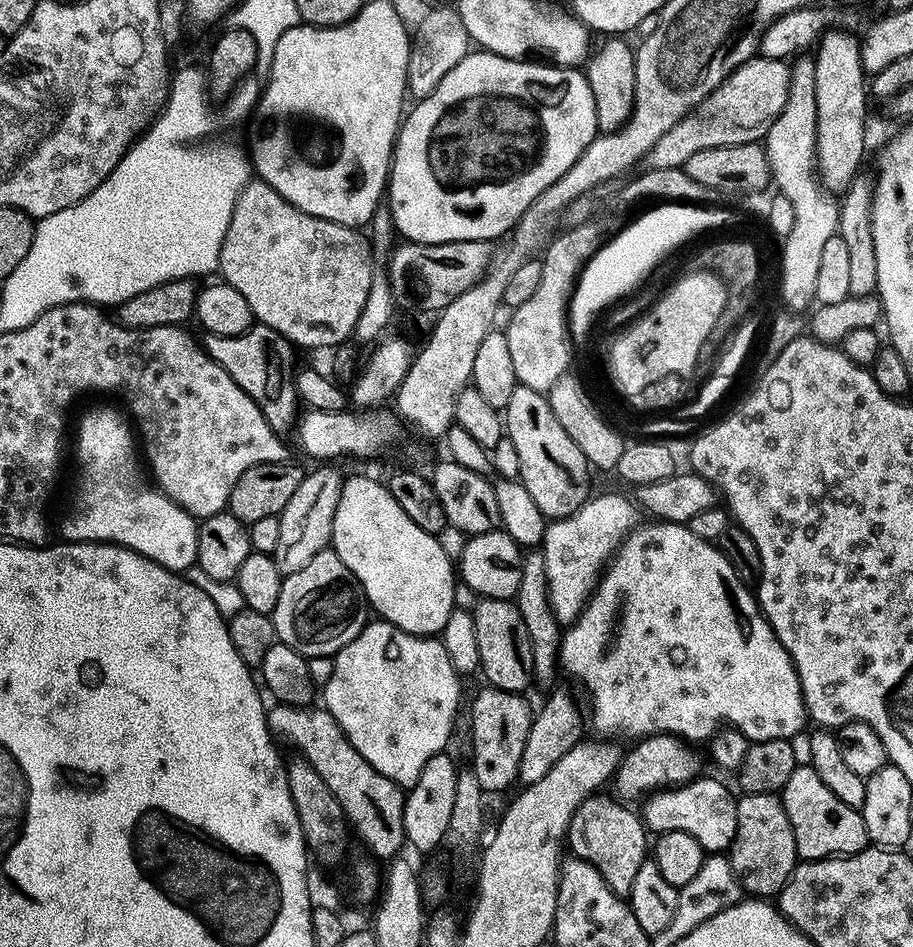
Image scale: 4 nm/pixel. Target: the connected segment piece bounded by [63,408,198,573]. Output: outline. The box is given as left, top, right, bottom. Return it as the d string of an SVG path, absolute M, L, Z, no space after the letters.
M92 408L80 420L80 425L75 425L74 436L76 432L76 464L80 467L80 473L76 476L76 497L72 500L72 513L64 520L63 539L68 542L99 542L102 544L118 544L121 548L129 548L154 562L158 562L163 568L169 568L172 572L183 573L185 570L193 567L196 562L196 551L198 550L198 527L197 517L191 516L182 506L178 506L170 497L159 488L153 486L140 473L140 464L136 461L136 452L138 456L138 444L132 441L132 432L128 429L128 424L124 421L124 416L120 412L115 412L112 408Z

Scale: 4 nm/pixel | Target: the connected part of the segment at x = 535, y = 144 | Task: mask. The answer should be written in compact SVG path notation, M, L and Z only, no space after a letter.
M483 50L469 51L468 56L462 58L462 62L458 62L458 66L454 66L454 70L450 70L450 74L446 74L446 78L442 78L442 82L438 82L434 94L430 94L424 100L415 101L411 108L403 117L396 138L396 146L392 153L392 167L386 189L386 205L392 211L395 231L405 241L418 244L441 244L455 240L496 242L499 241L499 236L507 237L522 218L524 211L538 198L538 194L542 194L544 190L554 186L554 182L558 182L558 178L562 178L562 174L566 174L566 170L570 170L570 166L574 166L574 162L578 162L578 158L584 153L586 146L590 146L590 142L598 135L594 90L590 90L588 77L579 67L553 66L551 63L537 62L532 58L511 60Z

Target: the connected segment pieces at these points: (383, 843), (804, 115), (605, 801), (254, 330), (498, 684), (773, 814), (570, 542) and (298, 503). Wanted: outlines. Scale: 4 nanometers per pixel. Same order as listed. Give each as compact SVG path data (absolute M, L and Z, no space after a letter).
M277 703L276 708L269 707L268 731L273 737L284 735L299 755L330 786L334 798L342 806L345 817L358 835L364 839L364 844L373 852L371 855L377 861L391 861L399 857L406 848L404 839L404 798L405 789L395 784L386 774L378 774L358 750L354 750L352 743L346 738L342 726L323 706L297 706L294 704Z
M810 56L799 57L793 63L791 88L788 91L786 106L775 120L764 139L764 149L767 154L769 175L779 195L790 199L794 207L794 226L790 234L783 237L782 244L782 286L780 294L784 302L783 307L792 313L805 313L809 305L815 303L815 279L818 278L819 260L823 253L826 241L837 235L840 225L839 201L819 181L819 171L816 167L816 134L817 134L817 88L816 88L816 63Z
M593 794L587 796L574 810L572 821L566 837L567 847L571 855L590 862L602 874L602 878L619 896L627 897L632 891L634 874L638 874L638 866L642 866L646 853L650 848L650 836L639 815L631 812L627 803L613 798L611 795Z
M256 322L237 336L205 335L202 347L222 370L226 370L226 374L230 374L230 378L234 378L234 382L238 382L238 386L242 386L242 390L246 390L246 394L250 394L250 398L254 398L258 410L262 410L266 422L270 422L275 432L287 433L287 428L291 429L297 423L298 395L292 368L294 345L285 336Z
M485 600L478 602L472 611L474 618L474 635L478 637L478 658L480 659L479 671L491 687L507 692L527 693L527 688L534 684L532 671L534 670L534 650L530 646L530 634L526 634L526 622L517 610L512 600Z
M770 792L744 794L737 799L736 809L738 830L734 830L734 842L728 847L726 855L734 874L740 879L741 889L752 898L779 897L798 863L794 830L783 799Z
M614 492L606 496L593 495L585 500L584 505L573 516L553 519L544 529L542 551L546 558L546 582L548 583L548 601L556 619L567 626L580 615L588 597L592 595L606 565L611 561L615 551L620 547L625 536L637 527L638 508L631 499L618 496Z
M316 468L304 475L302 486L298 486L298 490L294 490L294 495L290 497L290 502L286 502L286 510L279 514L282 526L278 530L278 550L270 554L281 576L302 570L302 566L310 563L314 554L329 551L334 530L334 510L338 510L341 483L342 475L340 476L338 469Z

